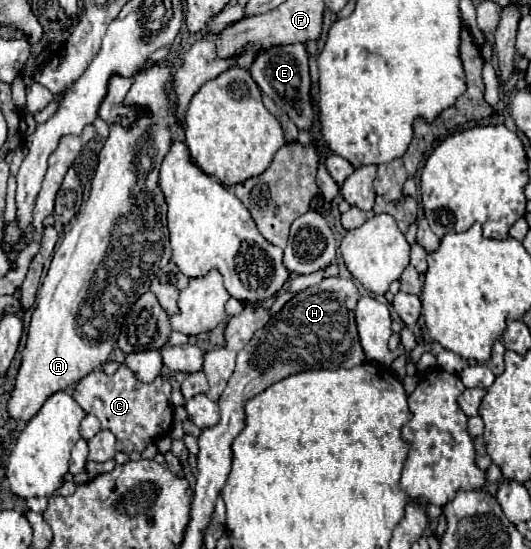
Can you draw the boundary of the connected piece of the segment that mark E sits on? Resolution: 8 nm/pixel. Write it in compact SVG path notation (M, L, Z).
M292 43L292 45L272 45L270 49L262 49L250 67L252 79L260 85L262 93L274 99L274 103L290 117L290 121L300 131L310 131L316 119L316 109L310 97L310 75L308 75L308 47L306 43Z

